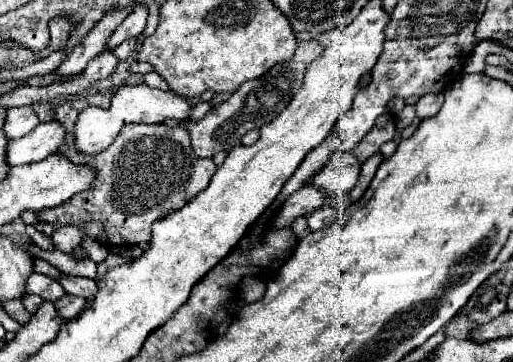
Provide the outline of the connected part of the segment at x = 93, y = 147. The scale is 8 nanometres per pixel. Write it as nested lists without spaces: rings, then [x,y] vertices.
[[[147,84],[119,86],[113,92],[111,105],[108,109],[88,106],[79,114],[74,130],[75,146],[85,154],[101,152],[103,148],[107,148],[107,144],[113,143],[121,130],[121,126],[126,123],[155,124],[155,122],[163,122],[167,118],[187,120],[189,112],[191,112],[189,100],[185,100],[173,92],[163,92],[163,90],[151,88]]]

